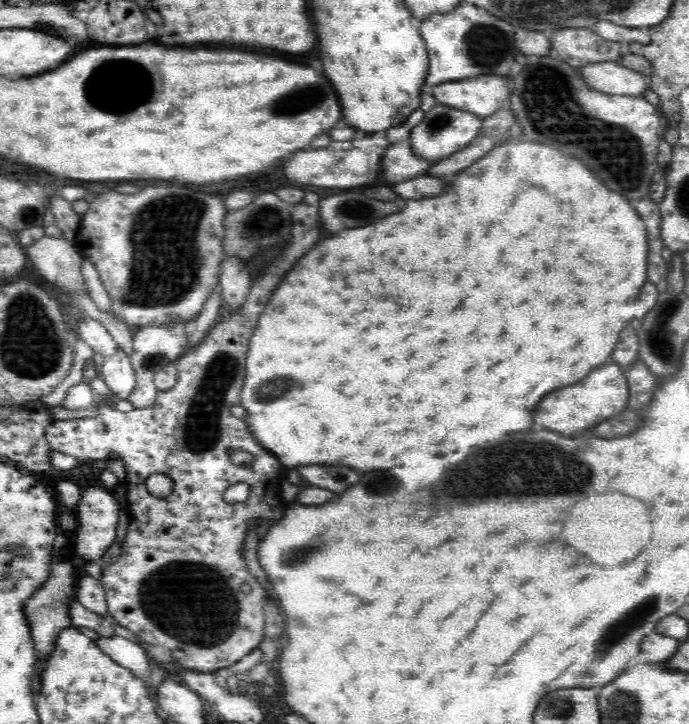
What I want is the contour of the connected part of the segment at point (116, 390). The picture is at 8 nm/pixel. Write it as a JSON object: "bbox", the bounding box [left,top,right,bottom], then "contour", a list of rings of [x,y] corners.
{"bbox":[100,347,136,400],"contour":[[[118,347],[113,354],[106,356],[100,367],[105,384],[110,387],[117,400],[126,400],[136,387],[136,374],[132,359],[126,351]]]}

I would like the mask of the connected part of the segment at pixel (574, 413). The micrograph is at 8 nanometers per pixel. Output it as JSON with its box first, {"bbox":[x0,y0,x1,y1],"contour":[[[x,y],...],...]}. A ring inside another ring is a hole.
{"bbox":[534,364,628,436],"contour":[[[608,364],[592,370],[588,378],[580,380],[576,386],[568,386],[564,390],[556,390],[556,394],[548,394],[544,402],[540,402],[536,414],[534,414],[534,428],[550,428],[564,436],[574,436],[576,430],[590,428],[604,418],[610,418],[614,414],[620,414],[620,408],[624,406],[628,398],[628,384],[626,384],[625,368],[618,364]]]}

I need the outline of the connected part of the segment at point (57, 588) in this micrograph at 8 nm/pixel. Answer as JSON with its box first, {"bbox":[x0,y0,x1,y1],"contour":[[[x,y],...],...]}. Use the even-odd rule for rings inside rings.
{"bbox":[24,557,78,698],"contour":[[[63,557],[60,562],[52,565],[50,576],[42,588],[24,604],[26,617],[31,625],[31,635],[35,642],[35,653],[37,654],[34,678],[32,678],[34,698],[39,695],[41,672],[44,670],[45,660],[50,652],[54,650],[58,635],[65,628],[72,626],[69,615],[69,602],[75,597],[77,580],[78,577],[74,574],[74,565],[70,560],[65,561],[65,557]]]}

